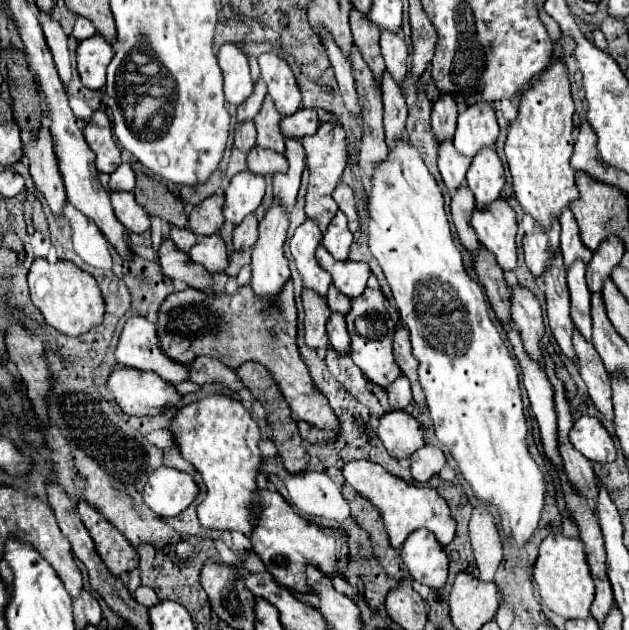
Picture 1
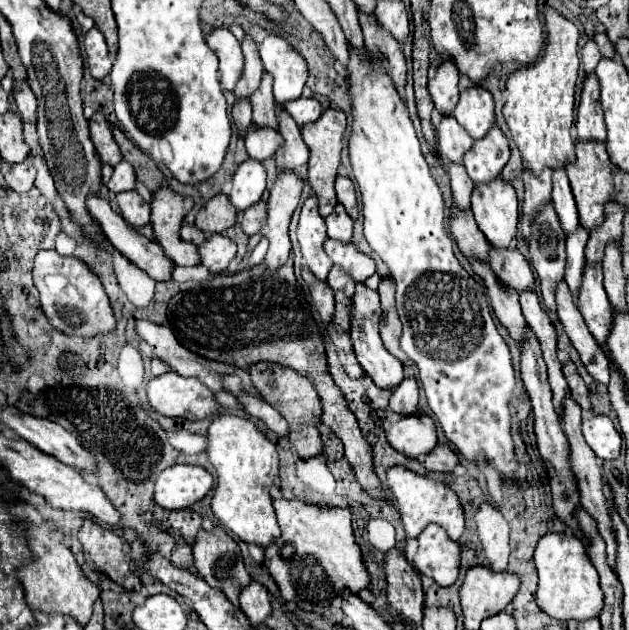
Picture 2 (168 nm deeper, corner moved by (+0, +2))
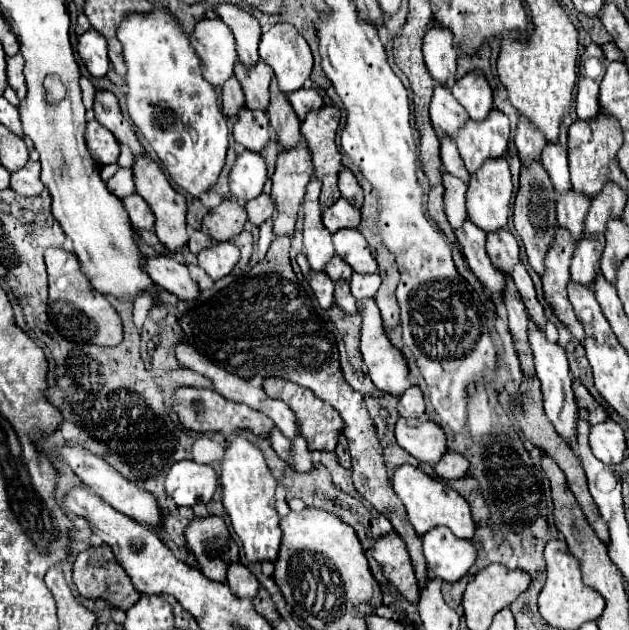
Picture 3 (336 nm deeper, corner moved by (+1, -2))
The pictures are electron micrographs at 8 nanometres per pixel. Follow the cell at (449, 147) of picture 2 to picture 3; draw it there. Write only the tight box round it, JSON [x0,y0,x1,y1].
[429,87,469,139]

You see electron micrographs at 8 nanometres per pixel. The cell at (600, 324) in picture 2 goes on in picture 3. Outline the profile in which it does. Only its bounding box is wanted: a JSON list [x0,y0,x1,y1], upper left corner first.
[571,235,605,289]

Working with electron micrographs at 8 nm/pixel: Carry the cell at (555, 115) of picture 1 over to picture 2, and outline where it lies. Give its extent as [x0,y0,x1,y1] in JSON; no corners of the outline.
[504,7,578,173]

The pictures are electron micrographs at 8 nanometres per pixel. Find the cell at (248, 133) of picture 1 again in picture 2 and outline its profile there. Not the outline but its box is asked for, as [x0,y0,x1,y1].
[232,99,252,137]

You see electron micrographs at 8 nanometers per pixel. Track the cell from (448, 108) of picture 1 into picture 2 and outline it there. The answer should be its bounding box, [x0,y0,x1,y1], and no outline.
[428,59,460,115]

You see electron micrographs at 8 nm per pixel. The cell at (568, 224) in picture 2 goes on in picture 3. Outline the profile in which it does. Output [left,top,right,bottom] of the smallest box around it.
[541,125,571,195]

